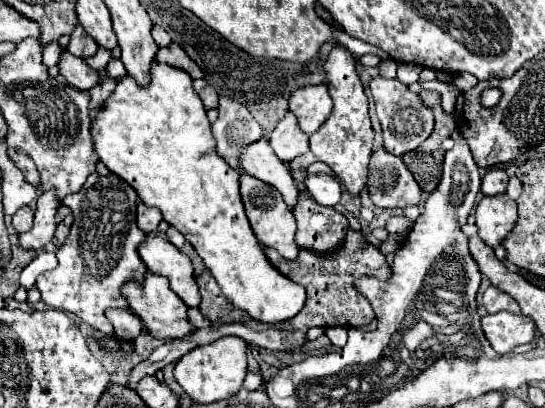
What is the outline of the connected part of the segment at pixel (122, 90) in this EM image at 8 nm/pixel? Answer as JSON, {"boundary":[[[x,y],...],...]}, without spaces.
{"boundary":[[[157,61],[151,67],[149,87],[139,87],[129,75],[125,75],[117,83],[113,95],[105,101],[99,115],[93,117],[91,135],[99,161],[103,161],[109,171],[125,179],[145,205],[157,207],[163,213],[163,219],[183,233],[235,309],[241,309],[263,323],[287,321],[305,307],[305,287],[287,279],[269,263],[263,245],[255,237],[245,215],[239,195],[239,173],[217,155],[211,123],[191,83],[193,81],[185,71],[177,71],[175,67],[167,67]]]}

